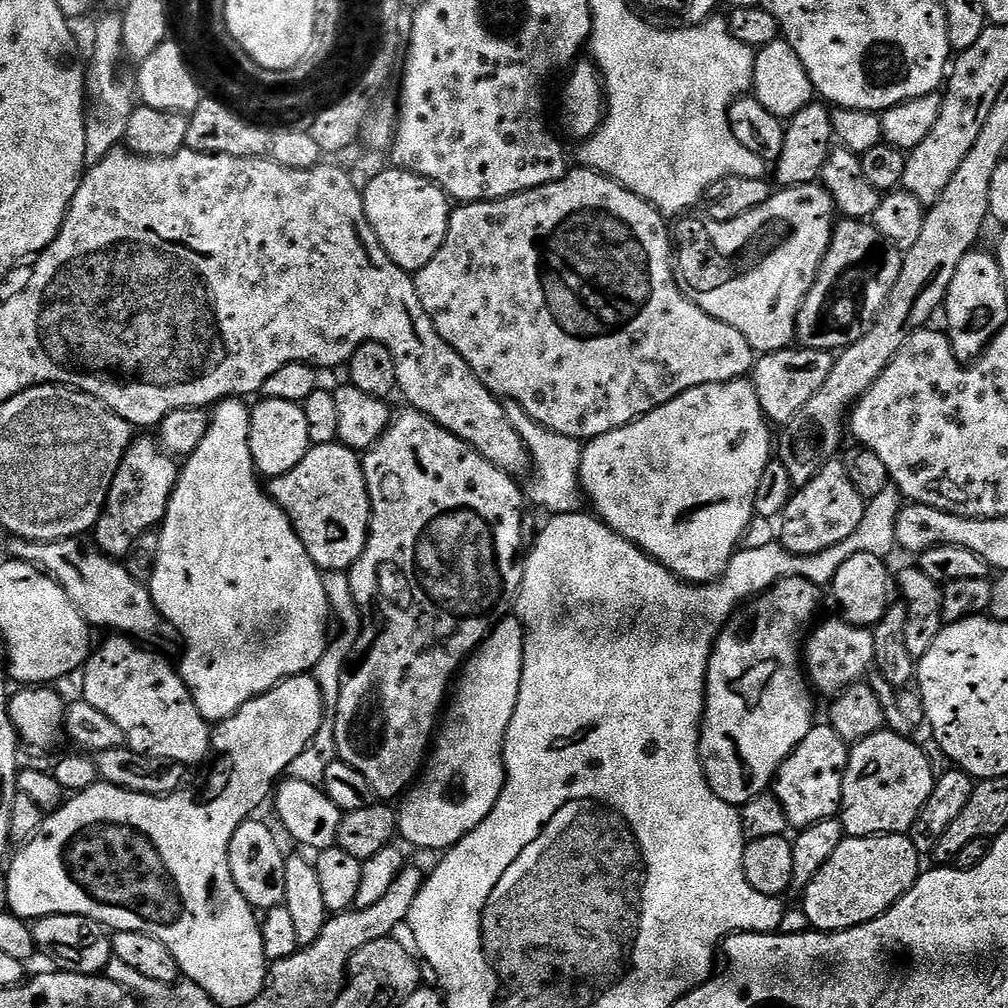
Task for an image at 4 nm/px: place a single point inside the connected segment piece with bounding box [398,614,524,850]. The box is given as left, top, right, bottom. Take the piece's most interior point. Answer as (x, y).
(464, 774)

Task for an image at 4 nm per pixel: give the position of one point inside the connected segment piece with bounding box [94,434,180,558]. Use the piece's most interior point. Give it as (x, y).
(137, 503)

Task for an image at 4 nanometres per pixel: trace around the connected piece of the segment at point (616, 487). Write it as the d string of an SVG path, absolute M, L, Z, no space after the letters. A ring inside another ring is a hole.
M741 378L721 384L694 386L694 390L686 390L686 394L678 394L678 398L650 410L650 414L618 430L610 430L610 434L595 436L593 440L587 441L583 445L581 454L580 486L590 504L596 507L595 515L608 527L613 528L619 536L641 548L647 556L654 557L659 564L666 566L666 570L670 570L682 580L687 580L689 584L710 584L721 579L727 572L732 555L741 547L740 539L747 534L748 527L756 516L754 494L758 494L758 482L762 478L762 470L766 470L768 461L774 456L774 432L772 436L771 430L773 431L770 421L758 402L756 387L753 386L751 379Z

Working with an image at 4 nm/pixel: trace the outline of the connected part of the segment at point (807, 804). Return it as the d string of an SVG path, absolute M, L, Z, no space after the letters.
M817 723L776 771L774 795L782 802L786 818L793 829L803 830L840 815L842 782L848 765L849 741L832 729L831 723Z

